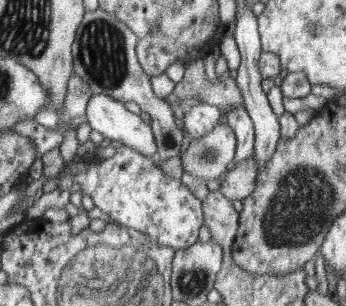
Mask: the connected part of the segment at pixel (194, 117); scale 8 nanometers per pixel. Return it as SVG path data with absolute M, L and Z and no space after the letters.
M199 103L199 105L183 108L179 111L183 130L187 130L189 135L195 137L213 132L213 129L219 125L221 114L217 106L211 106L207 103Z

